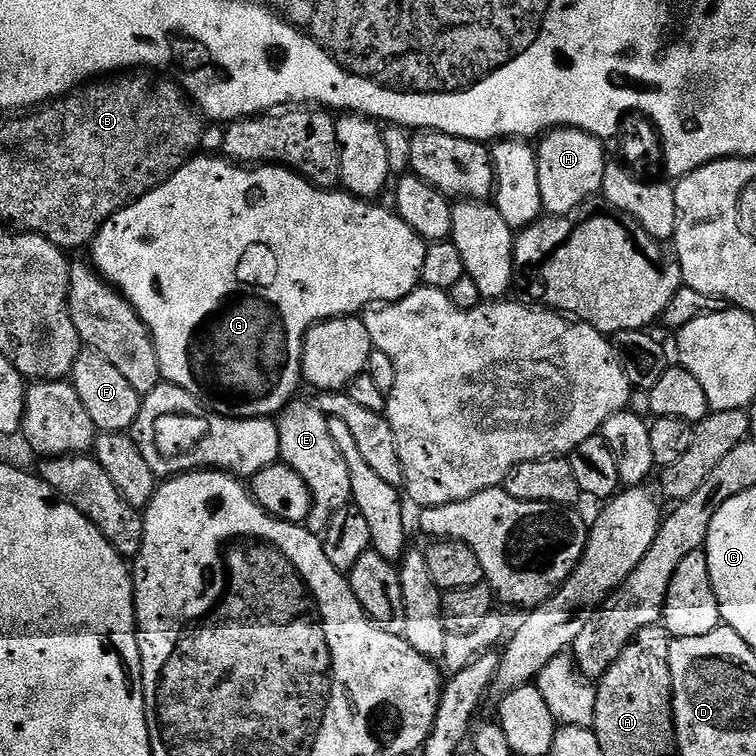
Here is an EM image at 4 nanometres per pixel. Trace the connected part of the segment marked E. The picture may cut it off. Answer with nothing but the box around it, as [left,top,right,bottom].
[278,400,350,509]

